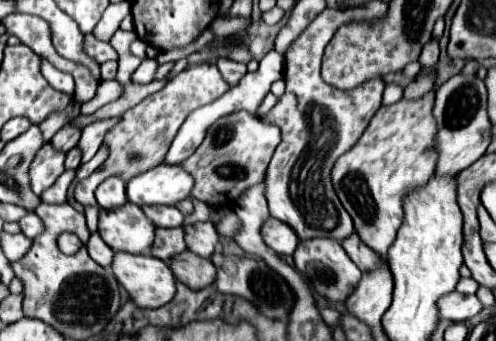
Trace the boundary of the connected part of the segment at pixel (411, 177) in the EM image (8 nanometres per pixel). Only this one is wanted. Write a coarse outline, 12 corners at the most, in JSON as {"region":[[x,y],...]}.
{"region":[[434,91],[380,107],[332,167],[354,231],[386,257],[434,175]]}

